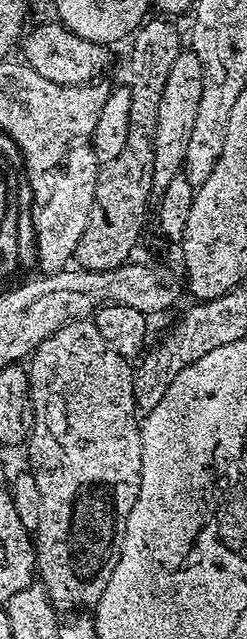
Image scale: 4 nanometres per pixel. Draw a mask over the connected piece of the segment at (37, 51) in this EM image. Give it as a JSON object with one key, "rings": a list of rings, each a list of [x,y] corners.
{"rings":[[[52,19],[48,25],[39,25],[22,38],[22,60],[37,75],[49,79],[58,85],[88,85],[90,81],[102,78],[103,72],[111,65],[111,49],[105,45],[98,45],[89,39],[81,39],[73,35],[58,20]]]}

